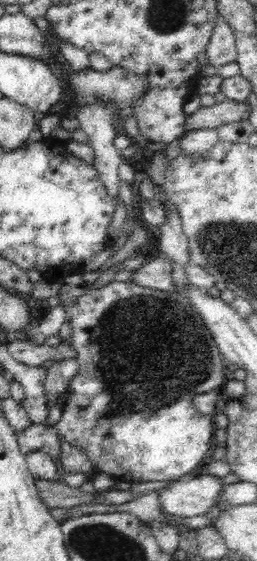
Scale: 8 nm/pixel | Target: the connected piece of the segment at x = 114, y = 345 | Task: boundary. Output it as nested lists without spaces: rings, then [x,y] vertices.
[[[76,272],[66,276],[61,276],[58,280],[60,283],[59,299],[60,305],[65,308],[65,319],[68,319],[71,324],[70,344],[77,352],[76,361],[79,364],[78,373],[68,382],[67,401],[61,412],[61,417],[55,425],[45,426],[45,424],[29,425],[23,431],[17,431],[17,442],[19,442],[19,449],[26,455],[31,451],[43,450],[48,453],[50,457],[56,457],[58,452],[59,435],[63,441],[67,441],[69,445],[77,447],[87,454],[89,461],[93,463],[94,472],[103,472],[112,476],[116,480],[129,483],[139,482],[155,482],[155,481],[174,481],[179,480],[184,475],[191,473],[195,467],[199,467],[201,461],[207,451],[209,451],[209,443],[216,430],[215,422],[211,421],[211,416],[201,415],[193,405],[193,397],[197,393],[209,393],[209,390],[219,389],[225,379],[226,359],[221,355],[217,344],[213,339],[211,330],[207,328],[203,318],[197,312],[197,308],[189,302],[189,298],[183,296],[181,293],[161,291],[158,289],[149,289],[148,287],[141,287],[131,281],[111,281],[104,286],[91,286],[89,282],[83,279],[83,273]]]

